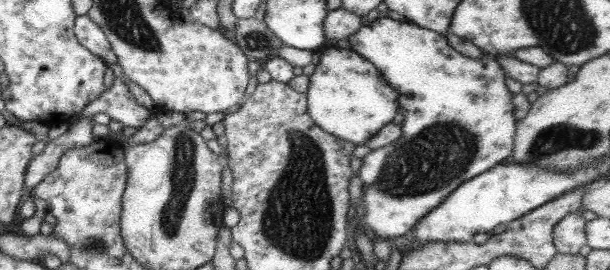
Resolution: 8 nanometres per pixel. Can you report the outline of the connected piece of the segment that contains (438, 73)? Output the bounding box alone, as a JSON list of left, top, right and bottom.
[348,17,517,240]

